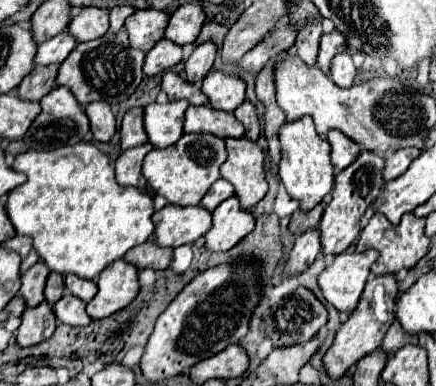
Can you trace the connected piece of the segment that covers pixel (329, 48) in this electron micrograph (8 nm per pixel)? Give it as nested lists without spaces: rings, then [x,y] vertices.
[[[341,32],[321,36],[321,48],[319,48],[319,56],[317,56],[317,66],[323,70],[323,74],[329,74],[333,56],[343,52],[345,48],[347,48],[347,38]]]

